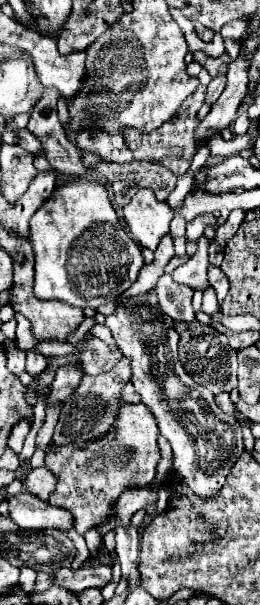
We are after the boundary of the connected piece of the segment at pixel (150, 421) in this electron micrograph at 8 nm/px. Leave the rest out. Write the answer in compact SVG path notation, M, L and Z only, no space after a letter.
M142 402L122 404L112 430L102 440L90 442L86 448L68 444L56 446L56 452L46 450L46 468L58 476L58 486L48 502L54 506L64 506L74 514L74 528L78 534L104 524L112 512L112 506L128 484L134 482L138 486L148 486L154 480L156 464L160 462L158 436L160 430L148 406Z

